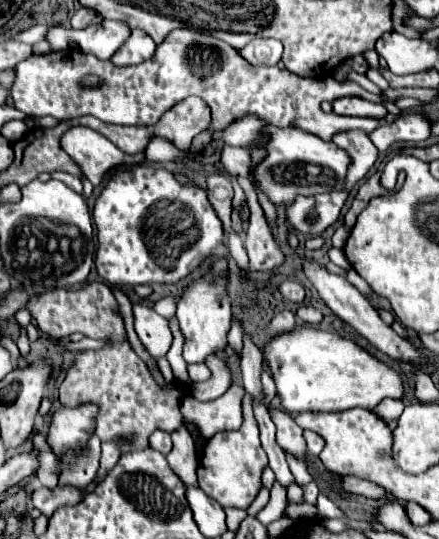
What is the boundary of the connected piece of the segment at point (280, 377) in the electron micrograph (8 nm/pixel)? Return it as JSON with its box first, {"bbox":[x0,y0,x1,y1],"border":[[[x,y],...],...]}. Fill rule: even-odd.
{"bbox":[263,325,403,415],"border":[[[301,325],[265,343],[263,357],[271,369],[281,407],[291,415],[303,411],[345,411],[353,407],[375,409],[387,397],[403,397],[401,377],[391,367],[337,333]]]}

